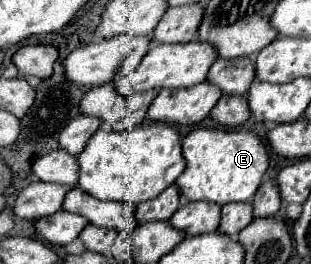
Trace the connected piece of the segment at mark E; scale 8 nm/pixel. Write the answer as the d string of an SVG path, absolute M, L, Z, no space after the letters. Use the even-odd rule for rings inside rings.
M195 128L183 138L183 156L187 168L177 178L181 196L185 200L207 200L215 204L247 202L253 198L261 184L265 170L269 168L269 152L263 140L251 130L219 130L219 128Z

